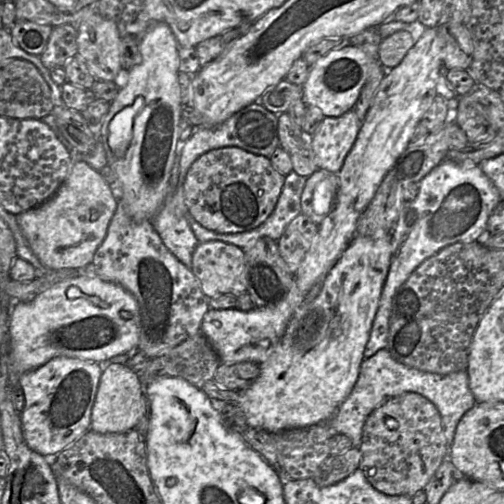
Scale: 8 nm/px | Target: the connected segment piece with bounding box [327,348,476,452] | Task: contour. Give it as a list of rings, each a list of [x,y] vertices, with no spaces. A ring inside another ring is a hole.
[[[387,348],[381,349],[372,357],[363,360],[351,393],[340,404],[327,424],[333,432],[348,436],[352,442],[352,447],[359,449],[363,427],[368,416],[389,399],[407,392],[420,394],[436,406],[441,415],[448,452],[460,419],[476,404],[474,395],[469,388],[467,372],[459,371],[448,375],[439,375],[421,371],[395,360]]]

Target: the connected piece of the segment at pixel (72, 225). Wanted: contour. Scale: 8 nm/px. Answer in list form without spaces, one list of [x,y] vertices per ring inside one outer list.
[[[73,161],[69,174],[56,193],[37,207],[17,216],[31,250],[50,270],[84,270],[103,242],[117,209],[118,193],[83,161]]]

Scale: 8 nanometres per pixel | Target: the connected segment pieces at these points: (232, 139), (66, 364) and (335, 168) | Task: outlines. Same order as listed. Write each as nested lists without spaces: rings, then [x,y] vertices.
[[[254,102],[233,114],[220,125],[196,128],[191,137],[181,145],[178,180],[184,183],[189,168],[199,156],[222,147],[238,147],[269,158],[280,147],[278,115],[267,110],[260,102]]]
[[[56,357],[34,370],[17,377],[25,396],[24,409],[20,413],[24,439],[33,451],[52,460],[62,450],[74,443],[90,429],[91,412],[96,398],[102,369],[96,361],[71,357]]]
[[[354,110],[339,117],[324,117],[317,130],[309,137],[319,169],[337,174],[352,149],[363,121]]]

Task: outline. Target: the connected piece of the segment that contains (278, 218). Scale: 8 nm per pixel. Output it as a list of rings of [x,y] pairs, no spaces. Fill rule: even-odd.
[[[294,170],[287,174],[283,189],[273,212],[261,225],[252,230],[222,234],[204,228],[189,212],[186,214],[186,219],[199,243],[217,240],[244,248],[249,244],[253,244],[261,237],[269,237],[277,241],[289,223],[301,214],[301,195],[306,180],[307,178],[300,176]]]

